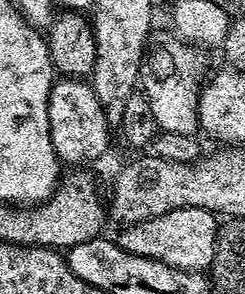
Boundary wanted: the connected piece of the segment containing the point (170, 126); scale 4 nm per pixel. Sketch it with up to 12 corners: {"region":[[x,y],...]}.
{"region":[[148,46],[143,92],[166,133],[198,132],[204,52]]}

